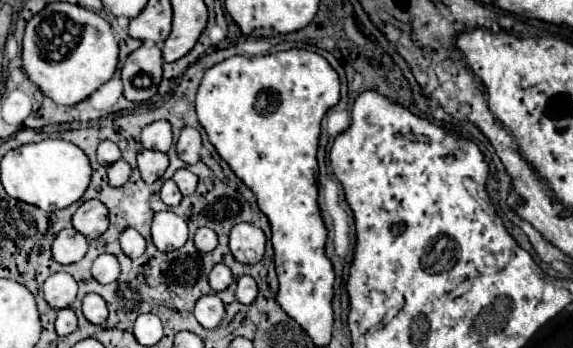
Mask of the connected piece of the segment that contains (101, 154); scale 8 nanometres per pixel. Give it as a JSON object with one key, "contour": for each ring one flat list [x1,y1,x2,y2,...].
{"contour":[[111,140,101,142,99,148,97,148,97,162,101,166,111,166,117,160,121,160,121,150,117,148,117,144,111,142]]}

